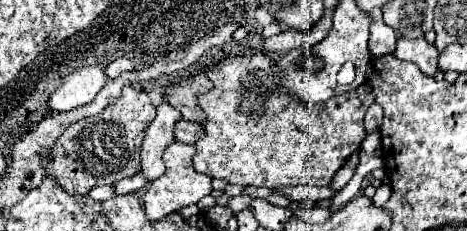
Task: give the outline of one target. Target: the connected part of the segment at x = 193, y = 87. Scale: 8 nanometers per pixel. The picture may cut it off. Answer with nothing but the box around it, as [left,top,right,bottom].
[166,73,210,123]

